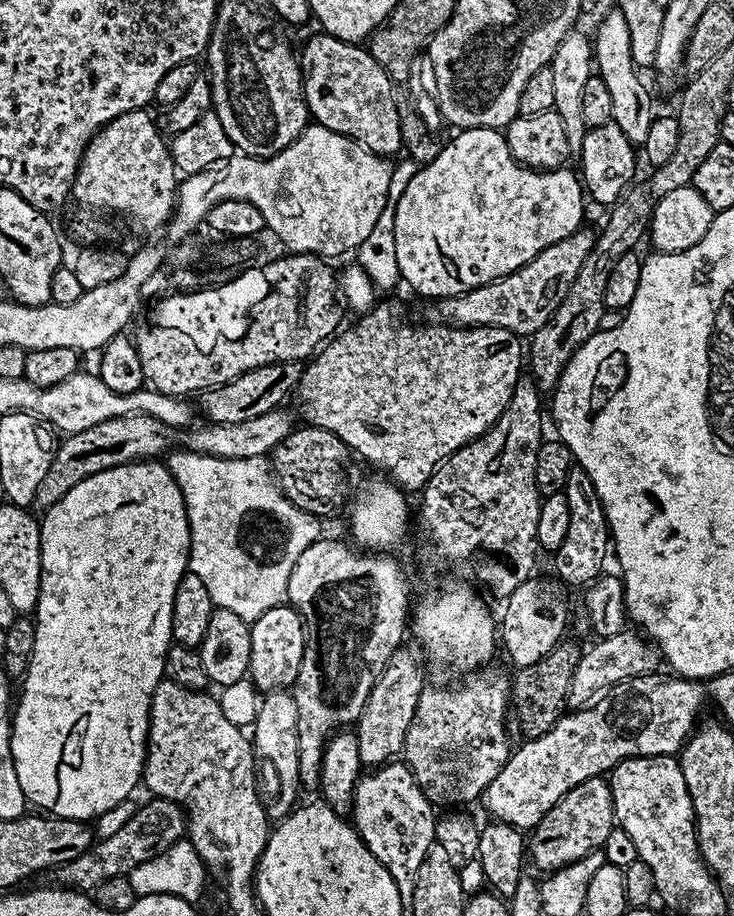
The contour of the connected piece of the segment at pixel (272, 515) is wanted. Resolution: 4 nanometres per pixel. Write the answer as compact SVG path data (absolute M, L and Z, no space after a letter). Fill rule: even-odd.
M173 450L167 453L166 463L186 506L190 526L187 571L198 574L209 592L213 605L231 610L238 618L257 620L288 599L290 570L302 551L321 537L321 521L306 511L298 510L284 496L276 483L272 465L263 456L254 458L218 458L197 452Z

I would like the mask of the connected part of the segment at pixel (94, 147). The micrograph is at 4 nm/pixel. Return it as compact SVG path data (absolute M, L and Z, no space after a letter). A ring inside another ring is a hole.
M144 110L122 114L92 137L84 147L84 156L72 180L71 195L85 209L129 216L144 232L163 229L171 220L178 187L178 169L169 145L157 121L155 124L148 114Z

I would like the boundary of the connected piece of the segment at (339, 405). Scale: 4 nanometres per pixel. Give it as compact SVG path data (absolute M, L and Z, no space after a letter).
M382 302L377 303L371 311L363 313L357 320L360 321L353 328L346 329L347 327L345 327L339 335L329 339L315 353L314 359L308 365L313 364L301 371L298 397L300 396L300 412L304 415L303 423L314 428L330 430L330 434L342 438L342 442L349 450L355 455L357 452L358 455L369 460L374 467L381 468L384 471L381 473L391 477L401 489L423 489L428 479L434 474L434 470L449 454L481 436L485 430L492 427L492 423L500 417L502 410L506 410L512 397L512 391L516 389L516 383L522 378L521 337L515 336L510 330L502 330L501 328L454 328L447 324L435 322L424 322L421 328L415 328L412 324L403 324L400 321L398 305L382 304Z

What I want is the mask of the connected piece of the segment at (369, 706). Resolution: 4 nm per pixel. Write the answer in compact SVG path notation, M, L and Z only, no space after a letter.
M401 646L392 653L354 725L361 765L379 766L395 761L403 753L406 730L410 730L410 722L414 722L414 710L418 710L418 698L422 698L426 686L424 668L420 665L421 653L415 647L408 647Z

